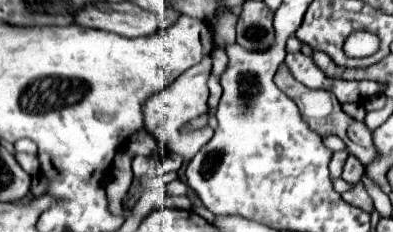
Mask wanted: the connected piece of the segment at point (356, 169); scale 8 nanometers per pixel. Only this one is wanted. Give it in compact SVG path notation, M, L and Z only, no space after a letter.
M353 155L347 157L347 163L343 167L343 179L349 184L355 184L360 181L365 170L365 166L355 159Z

